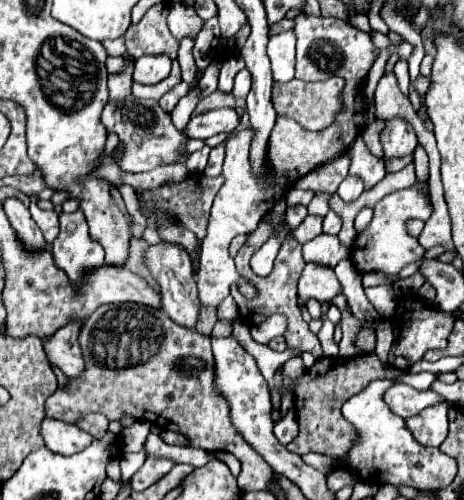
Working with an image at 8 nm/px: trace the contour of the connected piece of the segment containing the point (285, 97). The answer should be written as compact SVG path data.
M329 78L323 82L303 82L291 80L289 84L273 84L273 106L277 114L295 118L305 130L321 130L321 124L333 124L335 116L341 112L341 90L345 86L343 78Z

